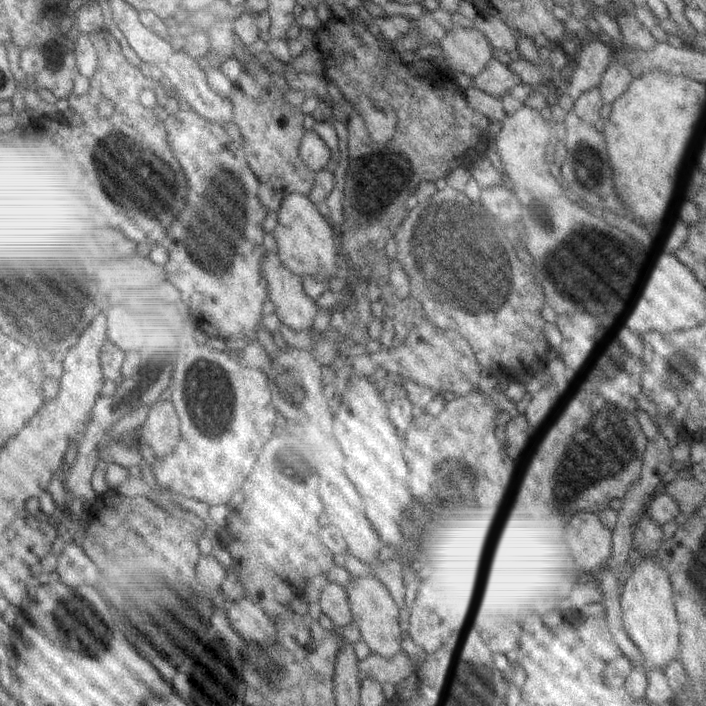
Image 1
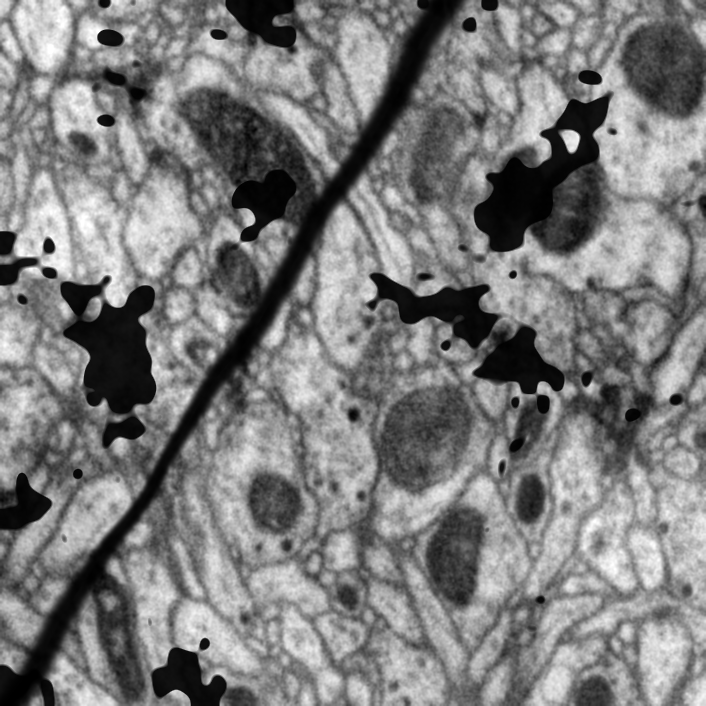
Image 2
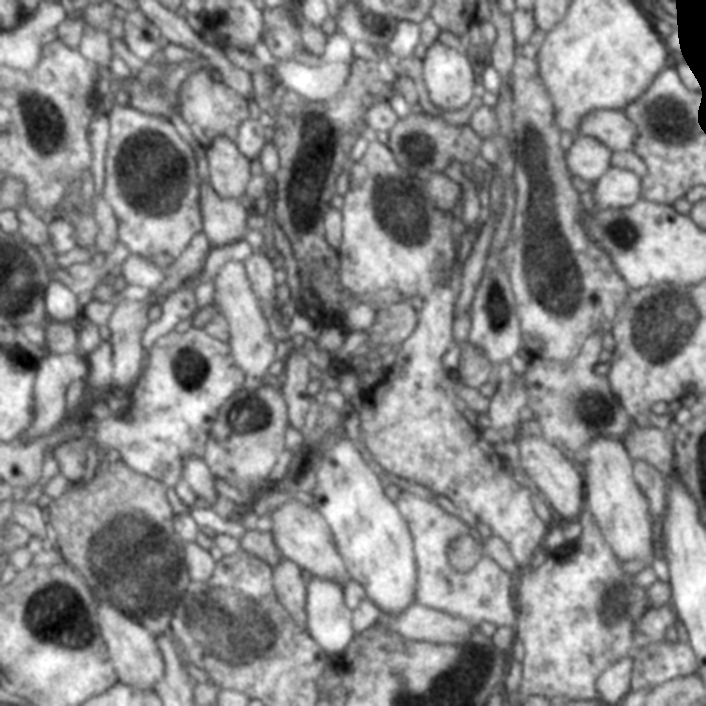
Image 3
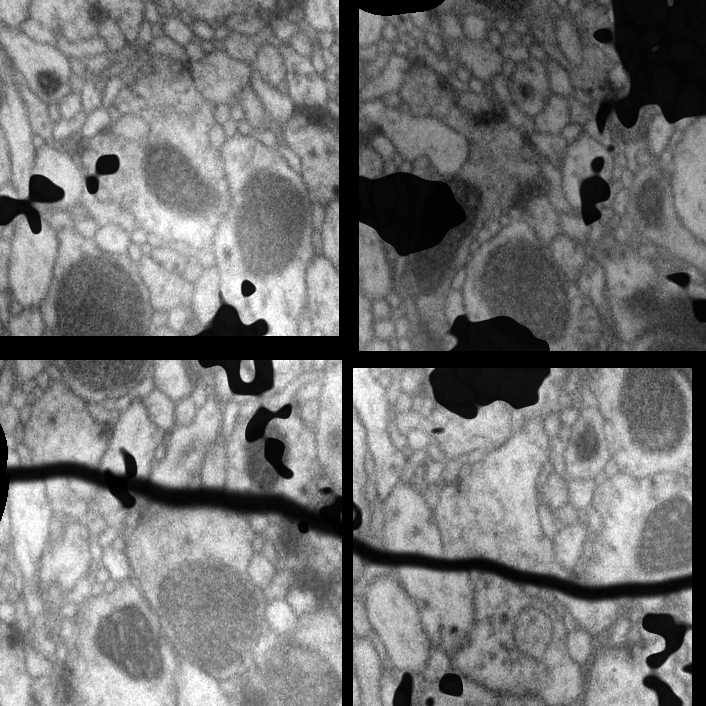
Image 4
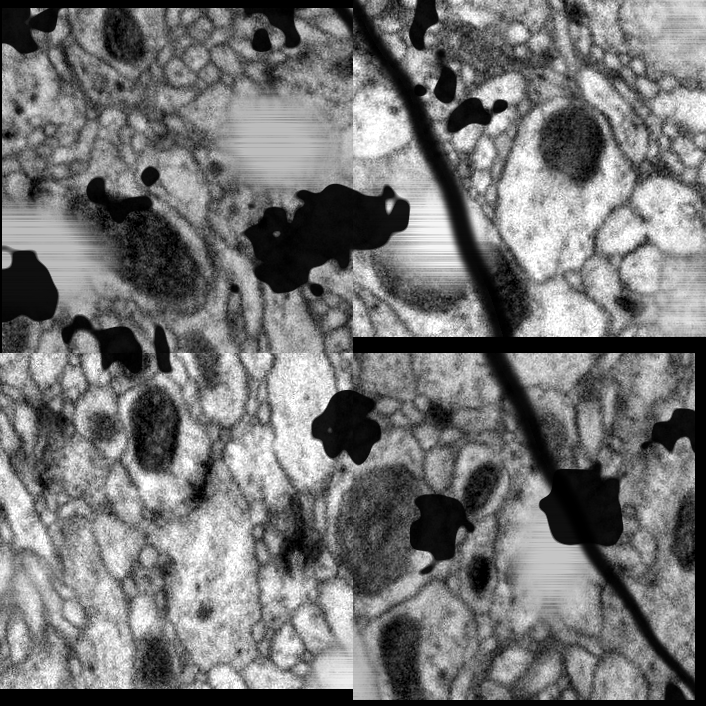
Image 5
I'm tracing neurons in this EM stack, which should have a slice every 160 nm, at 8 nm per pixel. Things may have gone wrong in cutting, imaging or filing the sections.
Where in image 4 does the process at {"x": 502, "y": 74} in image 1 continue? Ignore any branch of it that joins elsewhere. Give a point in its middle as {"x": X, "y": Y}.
{"x": 554, "y": 117}

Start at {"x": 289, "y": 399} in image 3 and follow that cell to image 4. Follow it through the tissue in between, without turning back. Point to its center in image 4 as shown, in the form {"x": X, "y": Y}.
{"x": 372, "y": 399}

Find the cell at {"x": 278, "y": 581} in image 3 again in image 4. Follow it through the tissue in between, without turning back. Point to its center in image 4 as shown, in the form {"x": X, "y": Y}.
{"x": 368, "y": 665}

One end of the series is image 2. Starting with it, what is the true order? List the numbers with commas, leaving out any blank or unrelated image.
2, 5, 1, 4, 3

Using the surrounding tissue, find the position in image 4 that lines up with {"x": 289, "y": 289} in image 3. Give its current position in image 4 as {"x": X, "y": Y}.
{"x": 387, "y": 381}

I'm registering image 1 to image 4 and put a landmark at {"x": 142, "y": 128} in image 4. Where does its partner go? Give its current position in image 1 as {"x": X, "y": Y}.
{"x": 84, "y": 111}

